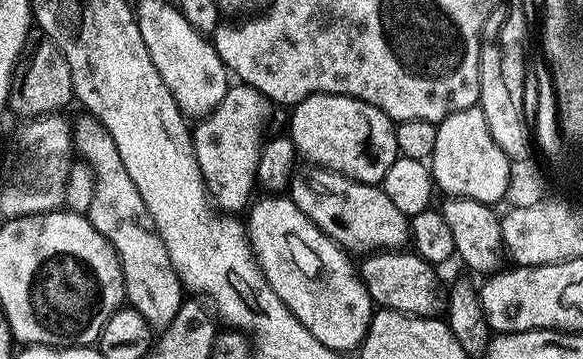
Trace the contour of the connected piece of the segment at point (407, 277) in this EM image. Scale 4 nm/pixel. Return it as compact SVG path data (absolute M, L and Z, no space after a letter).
M410 250L376 252L365 257L360 264L360 275L370 291L375 305L386 310L405 312L408 316L437 317L444 308L444 288L438 285L435 265L426 263Z

